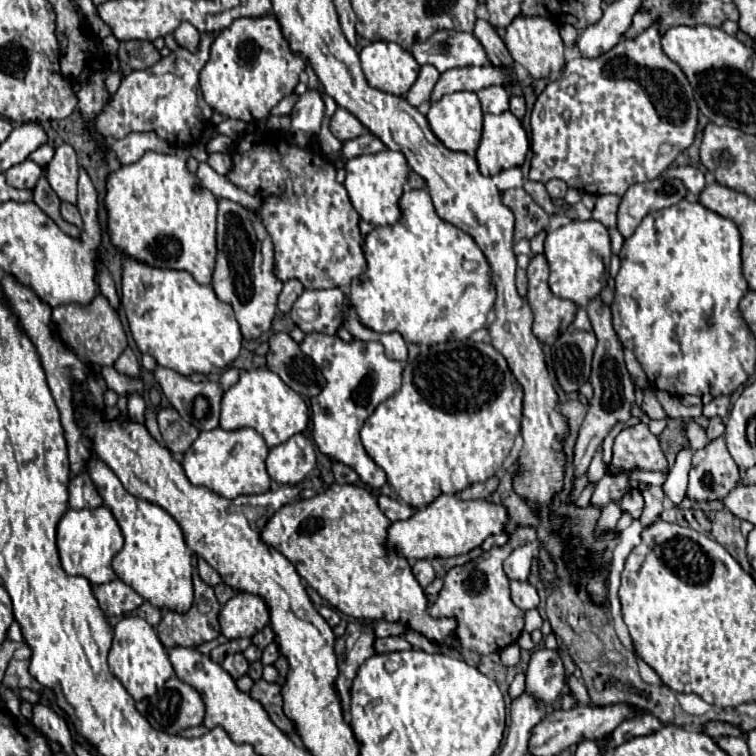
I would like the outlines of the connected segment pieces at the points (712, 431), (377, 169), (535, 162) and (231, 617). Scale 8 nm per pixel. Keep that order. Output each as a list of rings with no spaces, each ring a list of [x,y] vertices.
[[[719,418],[711,419],[708,427],[706,428],[706,433],[710,441],[723,435],[724,431],[725,431],[725,422]]]
[[[385,149],[375,155],[353,157],[345,161],[345,169],[347,169],[345,189],[361,219],[373,225],[395,225],[401,219],[399,199],[403,195],[403,185],[407,183],[407,175],[409,175],[409,165],[403,153]]]
[[[651,25],[647,31],[643,31],[635,39],[621,39],[611,51],[603,53],[597,59],[579,57],[579,59],[569,61],[565,65],[561,77],[557,81],[551,81],[545,87],[545,91],[537,97],[537,103],[535,103],[533,113],[531,113],[531,149],[533,149],[533,159],[531,159],[529,179],[547,183],[549,179],[557,177],[557,179],[563,179],[569,187],[579,189],[583,193],[591,193],[591,195],[605,195],[605,193],[623,195],[631,185],[645,183],[645,181],[651,181],[655,177],[659,177],[673,163],[673,159],[679,155],[679,151],[685,151],[693,143],[695,129],[697,129],[697,103],[693,99],[691,85],[689,85],[685,73],[681,71],[681,67],[677,63],[673,63],[665,55],[665,51],[661,49],[661,37],[659,37],[659,31],[657,31],[657,25]]]
[[[237,593],[229,599],[219,613],[221,633],[227,639],[253,637],[265,625],[269,625],[269,609],[259,595]]]

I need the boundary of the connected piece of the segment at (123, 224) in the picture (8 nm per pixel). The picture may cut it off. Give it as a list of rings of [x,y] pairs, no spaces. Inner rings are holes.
[[[179,149],[175,155],[145,153],[137,163],[119,167],[107,179],[107,211],[109,211],[109,235],[111,243],[125,255],[145,261],[147,265],[157,265],[163,269],[185,269],[197,283],[209,285],[213,267],[215,267],[215,217],[217,217],[217,199],[205,189],[197,175],[187,171],[187,149]]]

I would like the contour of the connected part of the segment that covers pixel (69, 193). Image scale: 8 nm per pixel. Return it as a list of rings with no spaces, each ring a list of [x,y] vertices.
[[[63,143],[55,149],[53,159],[47,167],[47,179],[53,191],[59,195],[61,201],[77,203],[77,177],[79,177],[79,165],[77,157],[71,145]]]

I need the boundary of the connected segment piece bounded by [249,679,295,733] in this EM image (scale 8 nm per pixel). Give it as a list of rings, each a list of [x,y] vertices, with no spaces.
[[[265,679],[255,681],[249,695],[257,699],[265,711],[271,715],[271,721],[285,733],[295,733],[295,725],[283,713],[283,697],[281,697],[281,683],[267,683]]]

